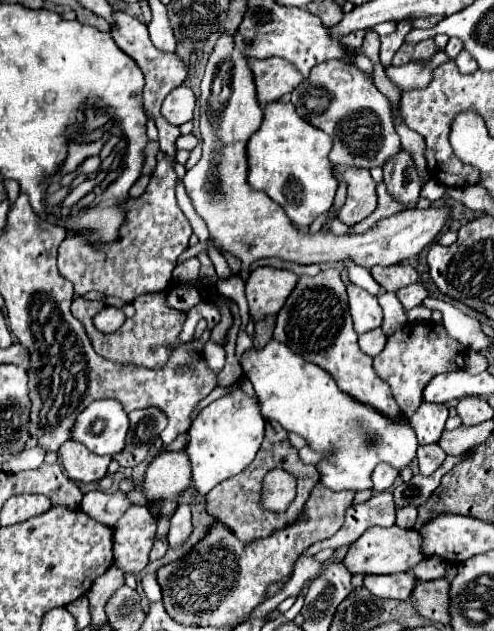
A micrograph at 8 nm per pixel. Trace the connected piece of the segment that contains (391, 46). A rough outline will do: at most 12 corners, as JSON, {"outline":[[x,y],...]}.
{"outline":[[408,20],[382,36],[380,62],[388,66],[412,30]]}

